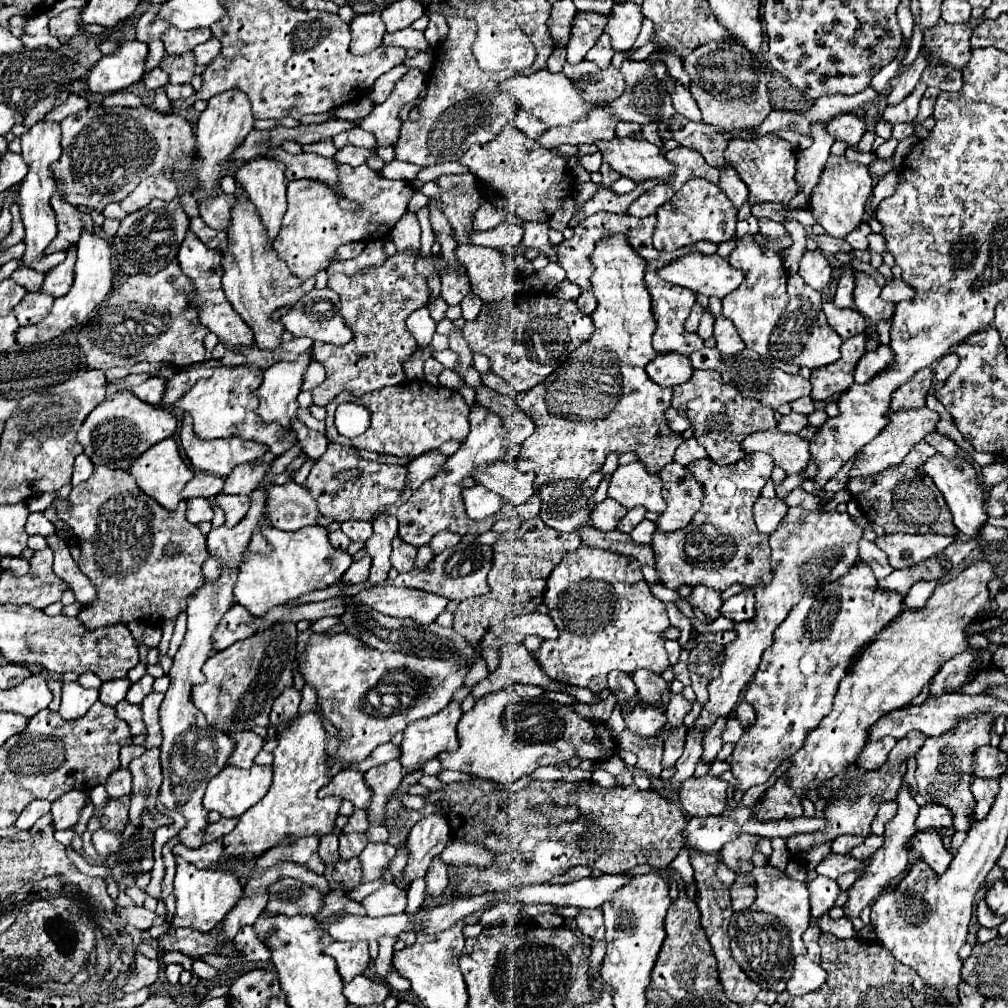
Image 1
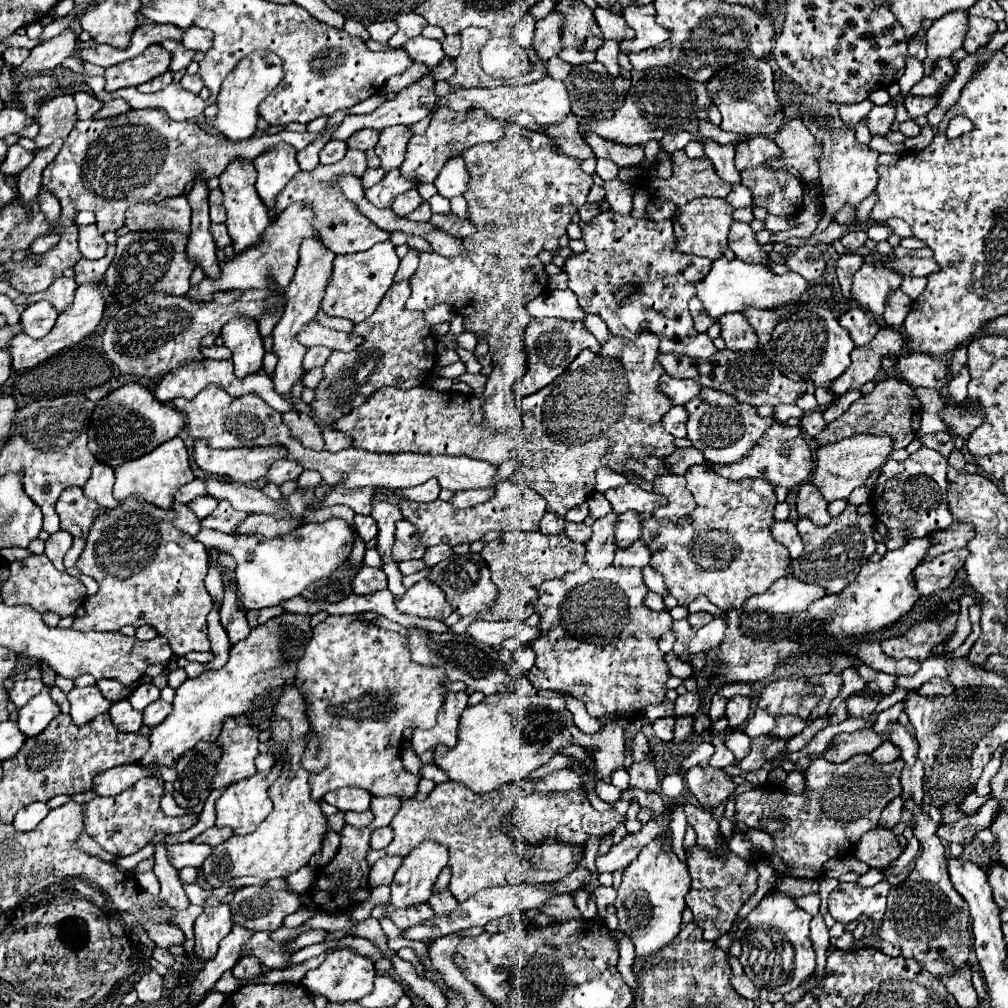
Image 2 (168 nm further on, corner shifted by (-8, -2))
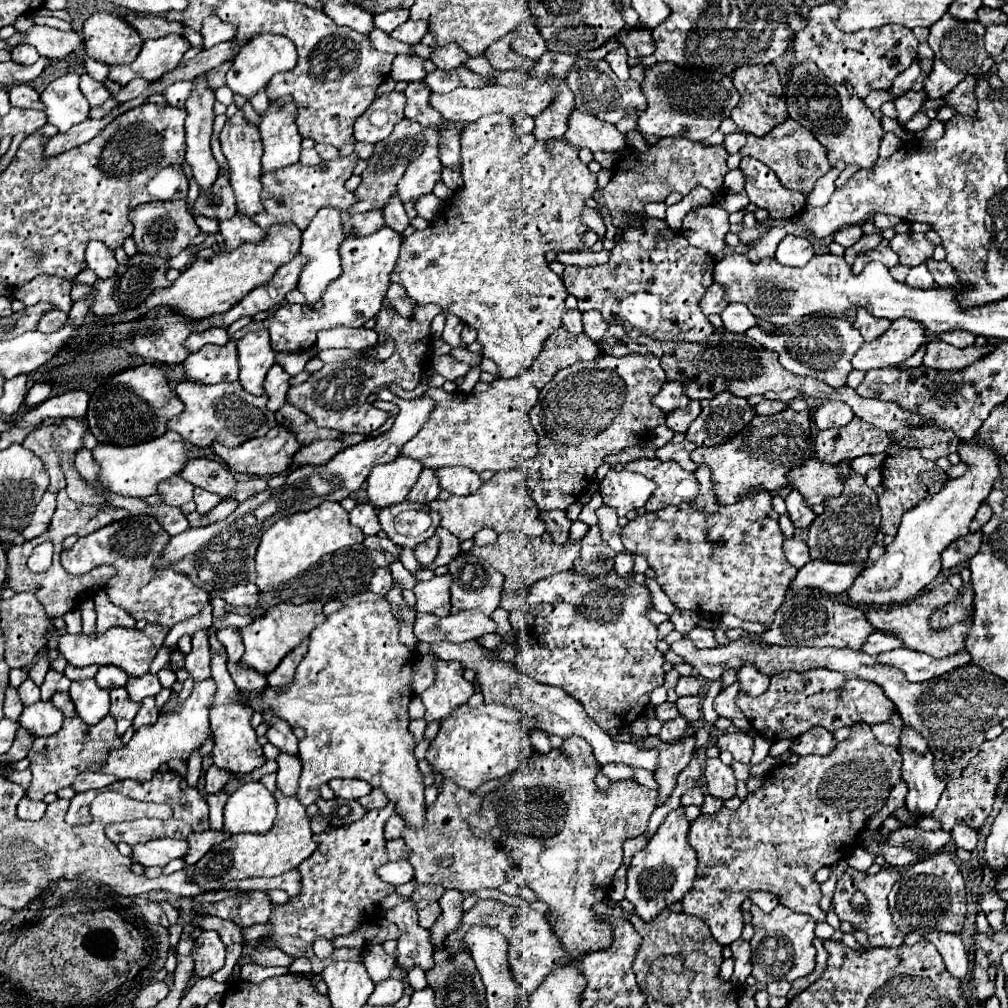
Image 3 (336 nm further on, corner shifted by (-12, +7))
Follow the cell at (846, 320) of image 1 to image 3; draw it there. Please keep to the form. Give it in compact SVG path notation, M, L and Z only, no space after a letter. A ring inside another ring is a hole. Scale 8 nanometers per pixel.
M858 311L856 319L854 319L854 327L862 333L862 337L866 341L874 341L876 337L880 337L890 327L890 321L888 319L876 319L868 311Z

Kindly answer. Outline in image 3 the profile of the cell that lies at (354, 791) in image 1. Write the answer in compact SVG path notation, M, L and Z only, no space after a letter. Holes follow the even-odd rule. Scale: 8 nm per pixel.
M332 779L328 785L334 791L334 795L342 799L360 799L372 791L370 783L358 779Z

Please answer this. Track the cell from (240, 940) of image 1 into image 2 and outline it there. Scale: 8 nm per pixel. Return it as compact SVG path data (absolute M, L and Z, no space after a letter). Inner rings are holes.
M242 956L236 966L232 968L232 974L240 980L252 980L254 976L260 976L264 972L260 960L256 960L256 956Z

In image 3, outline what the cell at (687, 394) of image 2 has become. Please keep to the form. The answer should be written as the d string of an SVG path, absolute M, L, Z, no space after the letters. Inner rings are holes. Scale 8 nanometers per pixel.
M676 381L664 383L662 389L660 389L660 393L652 399L652 405L660 407L660 409L664 411L664 415L668 415L670 411L680 409L680 407L684 407L684 405L688 405L688 403L690 403L688 397L682 393L680 383L676 383Z

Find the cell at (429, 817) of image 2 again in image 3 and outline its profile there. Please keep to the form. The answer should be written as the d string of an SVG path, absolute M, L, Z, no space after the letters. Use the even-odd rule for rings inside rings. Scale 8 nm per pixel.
M444 779L444 785L438 793L438 799L432 807L428 807L426 823L420 829L406 827L404 829L404 841L410 847L410 863L416 869L416 881L420 885L436 883L444 889L456 889L460 893L484 889L484 887L500 887L506 883L508 869L514 867L514 861L504 855L500 847L496 847L490 839L476 839L476 835L468 829L466 817L474 811L478 811L482 803L482 797L476 797L474 793L458 787L454 781ZM452 857L452 867L438 867L438 859Z

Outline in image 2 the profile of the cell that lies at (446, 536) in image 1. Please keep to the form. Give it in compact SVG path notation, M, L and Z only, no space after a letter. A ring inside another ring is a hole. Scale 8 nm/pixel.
M436 544L436 546L426 548L424 562L426 562L428 566L434 566L434 564L438 564L438 562L446 560L446 558L448 558L448 556L452 556L452 554L454 554L454 550L452 550L452 546L450 546L450 544Z

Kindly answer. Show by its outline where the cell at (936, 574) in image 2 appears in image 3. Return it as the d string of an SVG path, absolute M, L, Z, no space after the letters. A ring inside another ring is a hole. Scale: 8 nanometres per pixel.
M968 533L966 537L960 537L956 543L950 543L944 551L942 551L942 569L954 569L960 563L966 563L970 557L974 557L980 549L982 543L982 533Z

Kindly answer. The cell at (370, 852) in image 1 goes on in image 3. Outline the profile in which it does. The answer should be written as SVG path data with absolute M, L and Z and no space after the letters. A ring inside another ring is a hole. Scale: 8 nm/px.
M390 861L378 869L378 875L382 881L392 885L404 885L410 879L414 879L414 869L408 861Z

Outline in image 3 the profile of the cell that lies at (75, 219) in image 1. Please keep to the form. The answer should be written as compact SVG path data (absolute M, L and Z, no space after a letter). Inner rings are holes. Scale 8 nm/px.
M100 241L88 243L86 261L88 261L88 269L92 269L98 279L110 279L116 275L118 263L114 259L114 253Z

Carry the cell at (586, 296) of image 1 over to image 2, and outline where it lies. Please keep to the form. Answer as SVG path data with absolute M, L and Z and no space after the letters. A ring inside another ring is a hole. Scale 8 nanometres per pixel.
M586 314L584 318L584 326L598 338L600 344L604 344L608 340L608 328L604 324L604 320L600 320L598 316L592 316L592 314Z

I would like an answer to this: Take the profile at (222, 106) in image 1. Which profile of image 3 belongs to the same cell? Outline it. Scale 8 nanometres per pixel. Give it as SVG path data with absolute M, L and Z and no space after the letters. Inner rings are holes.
M274 33L256 35L240 49L236 59L232 61L232 67L226 73L226 83L232 89L232 93L238 93L246 99L252 99L256 95L256 91L262 89L272 79L272 75L296 67L296 61L298 61L296 45L290 39L286 39L282 35L274 35Z

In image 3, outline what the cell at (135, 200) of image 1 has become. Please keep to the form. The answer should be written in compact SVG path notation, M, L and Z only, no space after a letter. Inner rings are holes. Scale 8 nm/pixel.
M152 201L144 203L130 211L130 221L134 225L134 243L138 253L144 255L168 255L176 257L182 249L186 249L192 239L200 233L196 221L186 209L186 201Z

